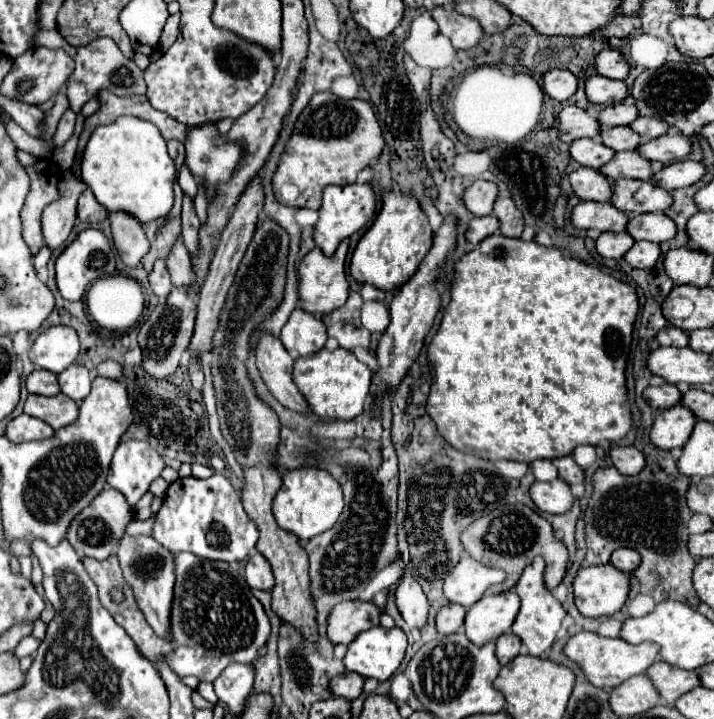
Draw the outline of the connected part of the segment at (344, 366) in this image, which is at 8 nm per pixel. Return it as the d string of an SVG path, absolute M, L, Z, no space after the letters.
M322 348L312 356L302 356L294 362L292 380L306 398L312 414L320 420L354 420L364 412L368 400L368 388L372 382L372 370L362 364L350 350L336 348L334 352Z

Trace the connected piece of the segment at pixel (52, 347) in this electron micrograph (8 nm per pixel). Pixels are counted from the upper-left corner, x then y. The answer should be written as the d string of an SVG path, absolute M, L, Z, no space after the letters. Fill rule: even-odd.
M52 326L34 340L30 348L30 360L38 368L60 374L70 364L74 364L78 348L80 348L78 336L72 328Z

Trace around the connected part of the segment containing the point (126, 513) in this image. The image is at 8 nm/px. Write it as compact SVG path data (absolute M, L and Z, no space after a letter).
M104 488L92 502L90 506L86 506L68 526L66 532L66 540L72 544L72 548L88 558L96 558L96 560L104 560L110 554L114 554L114 548L118 544L118 540L124 536L124 528L126 524L132 520L132 508L130 504L124 500L124 496L120 496L120 492L116 492L114 488Z

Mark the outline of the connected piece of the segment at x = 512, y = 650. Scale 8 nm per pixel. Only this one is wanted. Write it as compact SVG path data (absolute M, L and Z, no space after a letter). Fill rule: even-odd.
M512 632L502 634L502 636L496 640L496 658L498 658L498 662L500 662L502 666L508 664L512 658L518 656L520 646L522 646L522 642L520 642L518 636L514 636Z

